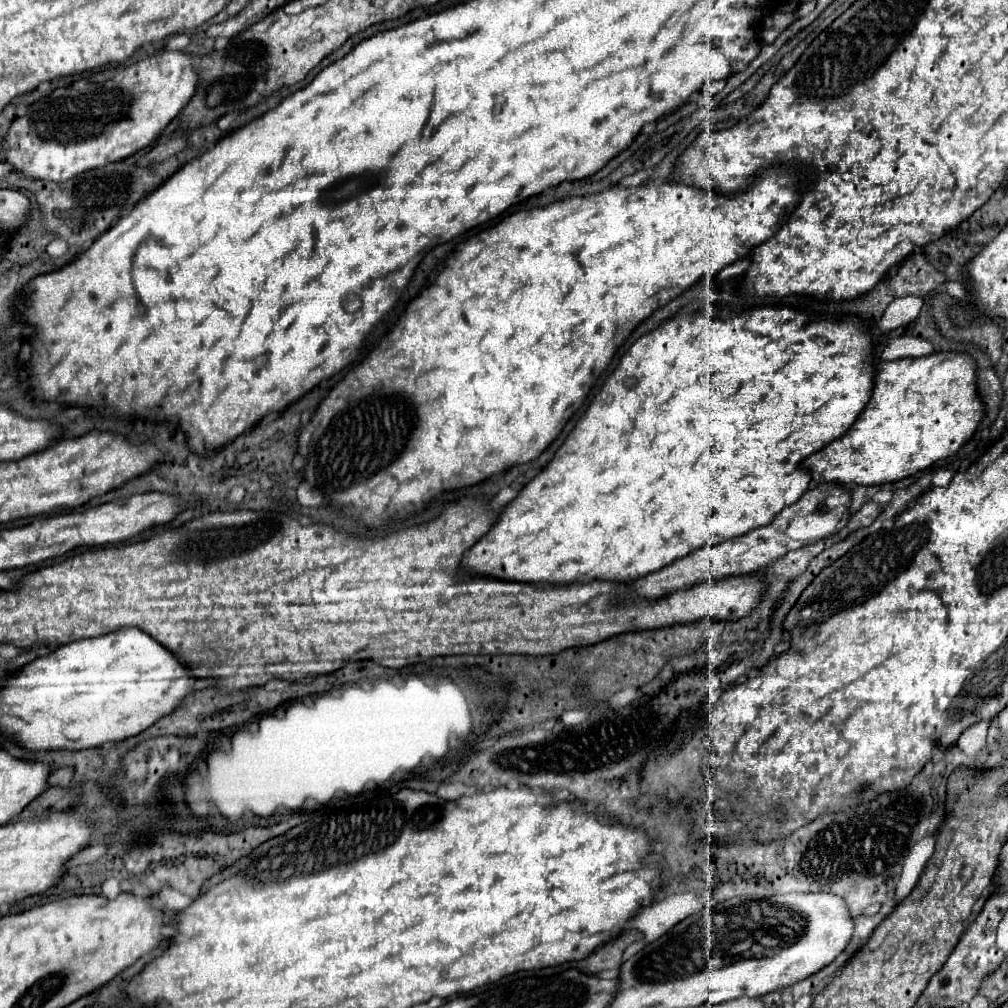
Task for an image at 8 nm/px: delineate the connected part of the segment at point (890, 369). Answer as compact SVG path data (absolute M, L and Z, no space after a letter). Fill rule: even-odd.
M934 352L922 358L882 362L882 368L878 368L878 376L874 378L872 396L852 428L838 440L830 442L822 452L816 452L814 456L808 456L808 460L802 460L802 468L812 474L812 480L816 484L838 482L842 486L874 486L896 482L920 470L926 470L942 458L956 454L976 432L982 414L984 404L980 404L976 396L976 366L968 354Z

